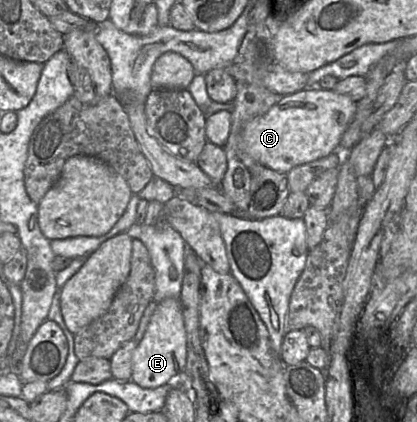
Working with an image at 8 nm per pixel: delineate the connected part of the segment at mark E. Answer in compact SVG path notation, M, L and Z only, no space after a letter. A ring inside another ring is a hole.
M166 298L156 304L144 336L134 350L131 381L142 388L157 388L182 373L187 364L187 332L180 300Z

